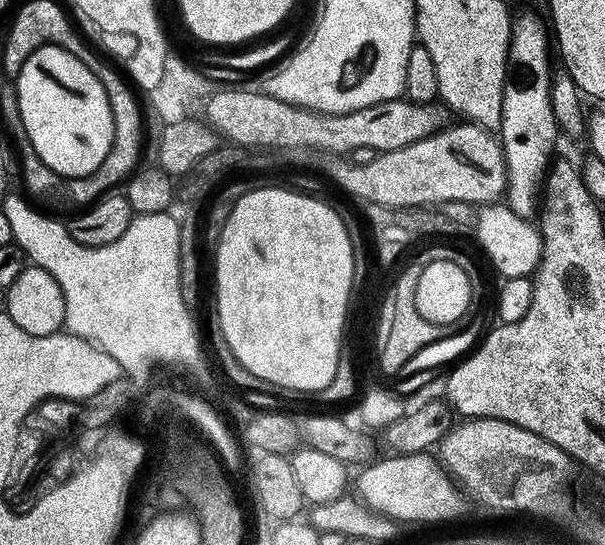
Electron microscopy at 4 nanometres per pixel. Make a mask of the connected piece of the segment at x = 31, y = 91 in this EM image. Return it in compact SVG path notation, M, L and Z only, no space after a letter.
M60 44L40 46L22 63L16 77L16 91L20 118L36 154L56 174L67 178L90 178L103 167L114 137L114 115L109 106L109 95L87 61L73 56L69 47Z

